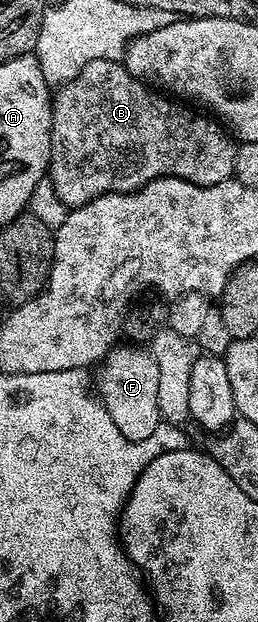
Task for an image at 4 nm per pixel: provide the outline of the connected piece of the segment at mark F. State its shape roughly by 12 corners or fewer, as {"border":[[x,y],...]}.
{"border":[[113,347],[98,398],[128,441],[162,422],[151,353]]}

